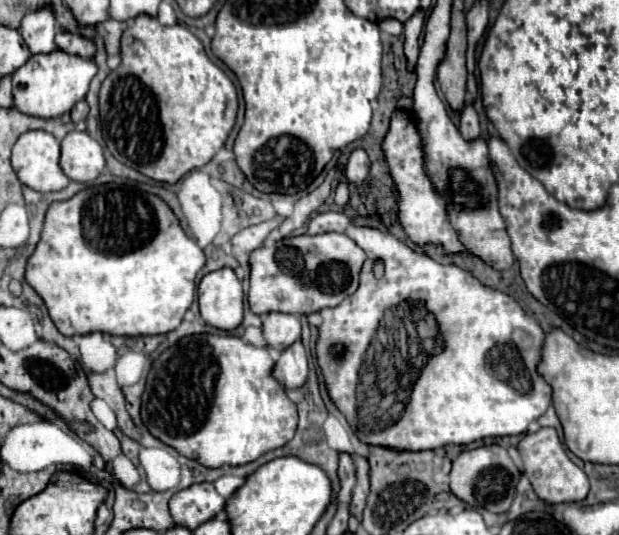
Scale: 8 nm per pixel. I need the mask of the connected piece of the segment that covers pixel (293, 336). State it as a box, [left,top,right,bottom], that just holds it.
[264,313,302,351]

